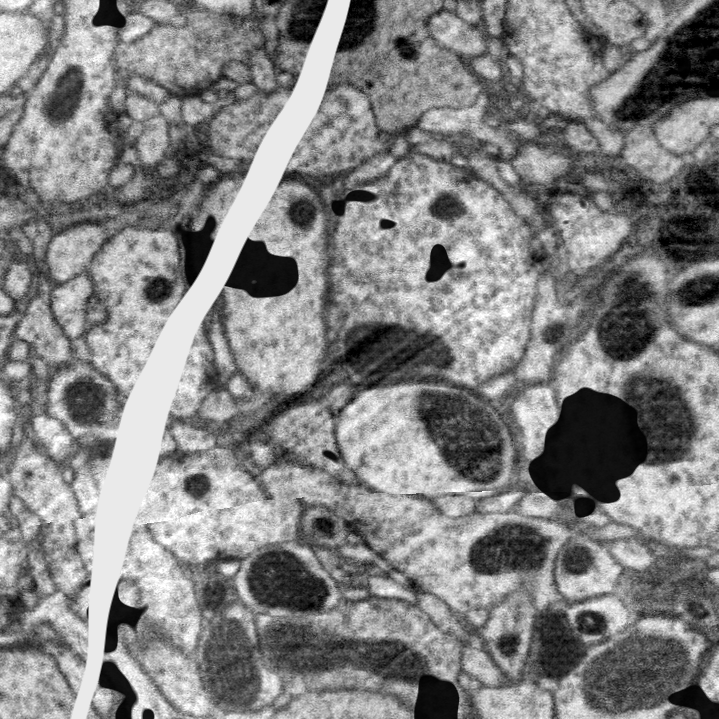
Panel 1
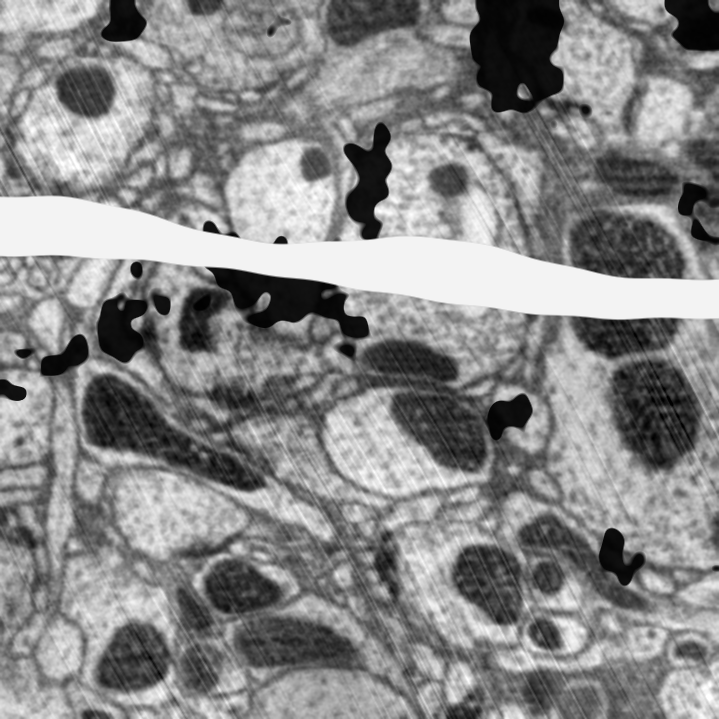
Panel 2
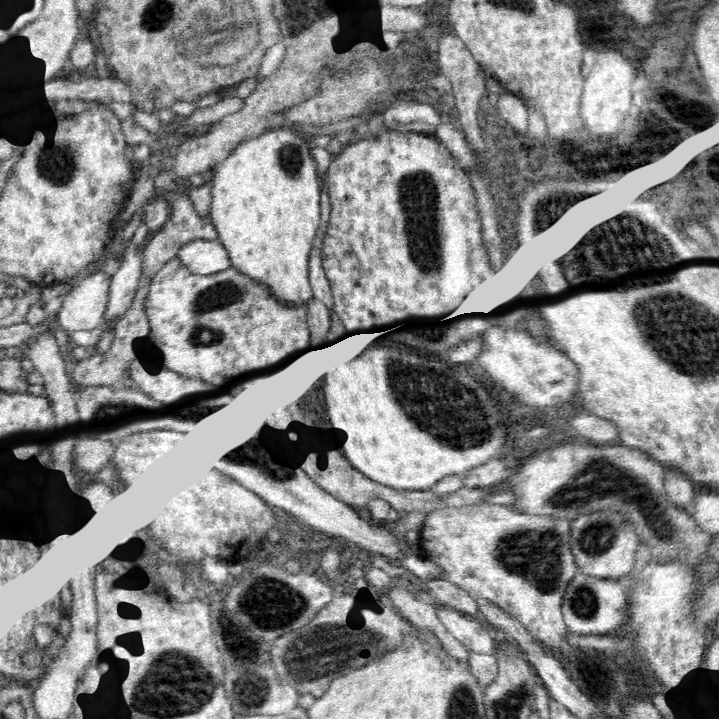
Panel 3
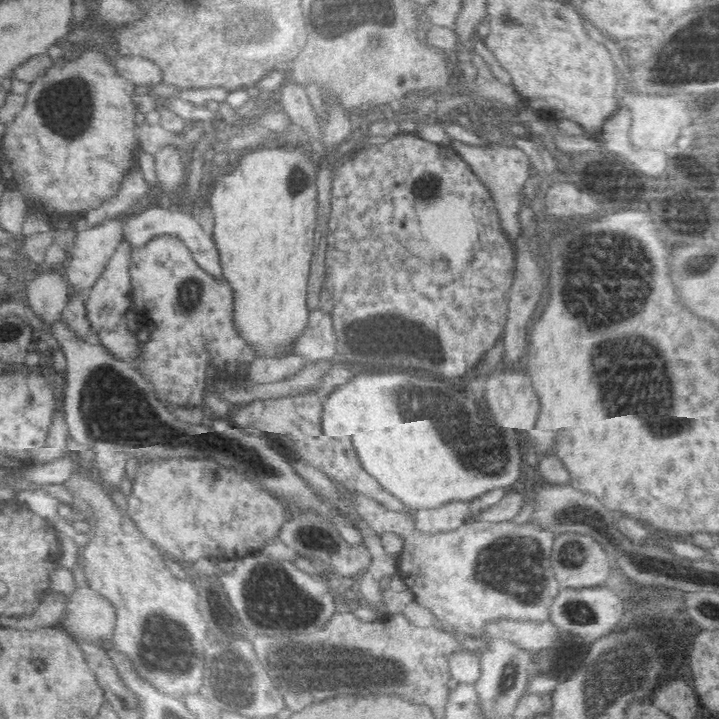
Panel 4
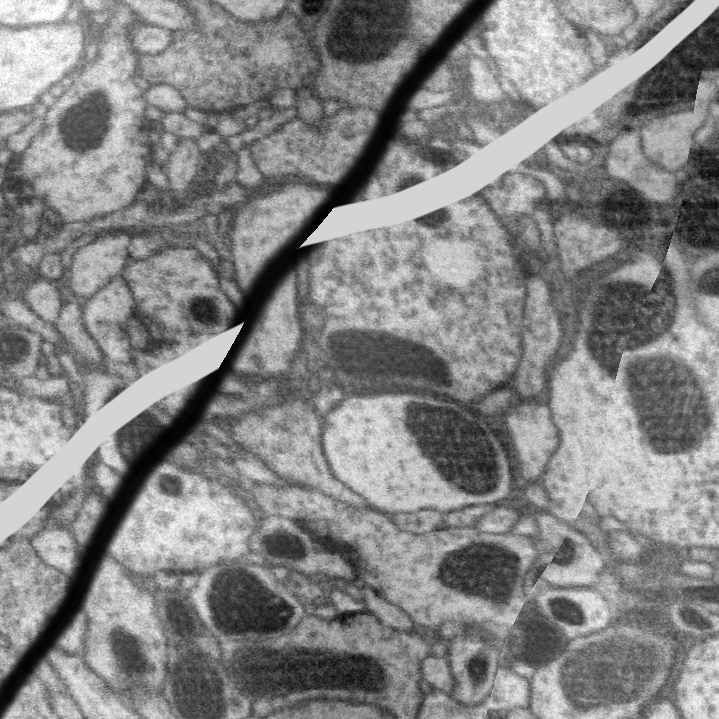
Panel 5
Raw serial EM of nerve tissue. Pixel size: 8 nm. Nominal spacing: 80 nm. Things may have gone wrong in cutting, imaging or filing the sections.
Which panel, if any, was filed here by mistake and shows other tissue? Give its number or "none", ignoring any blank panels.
none

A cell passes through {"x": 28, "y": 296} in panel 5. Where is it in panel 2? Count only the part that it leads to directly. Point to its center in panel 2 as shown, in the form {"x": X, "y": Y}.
{"x": 46, "y": 320}

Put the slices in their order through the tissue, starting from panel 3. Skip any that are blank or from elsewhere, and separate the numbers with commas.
3, 2, 4, 5, 1

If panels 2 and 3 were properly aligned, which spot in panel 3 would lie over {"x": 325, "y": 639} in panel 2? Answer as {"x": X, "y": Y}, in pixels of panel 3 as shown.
{"x": 374, "y": 640}

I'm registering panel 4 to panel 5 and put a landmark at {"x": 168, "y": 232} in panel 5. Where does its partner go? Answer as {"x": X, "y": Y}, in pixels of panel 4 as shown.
{"x": 157, "y": 216}

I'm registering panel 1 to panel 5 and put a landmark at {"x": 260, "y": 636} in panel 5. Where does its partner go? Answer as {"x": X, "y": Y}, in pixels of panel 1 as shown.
{"x": 292, "y": 612}

